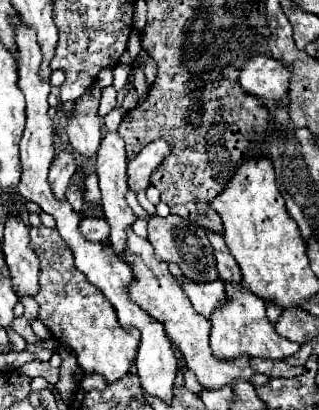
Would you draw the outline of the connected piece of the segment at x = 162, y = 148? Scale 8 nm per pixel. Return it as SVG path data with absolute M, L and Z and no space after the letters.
M153 141L145 149L141 149L135 157L127 161L127 179L131 191L143 191L149 187L149 177L157 169L159 161L169 155L167 141Z

